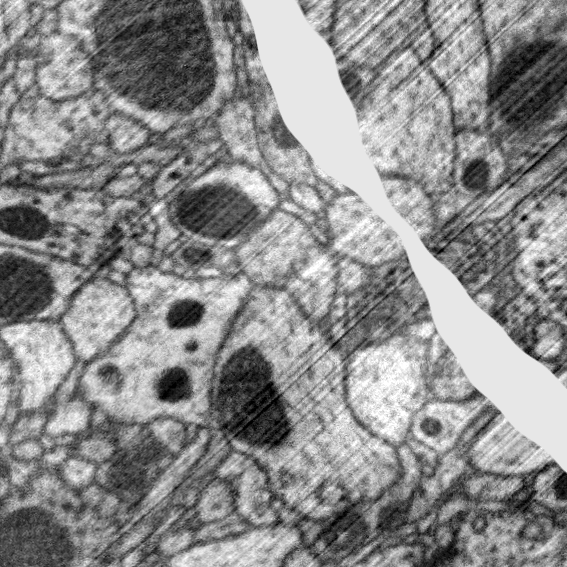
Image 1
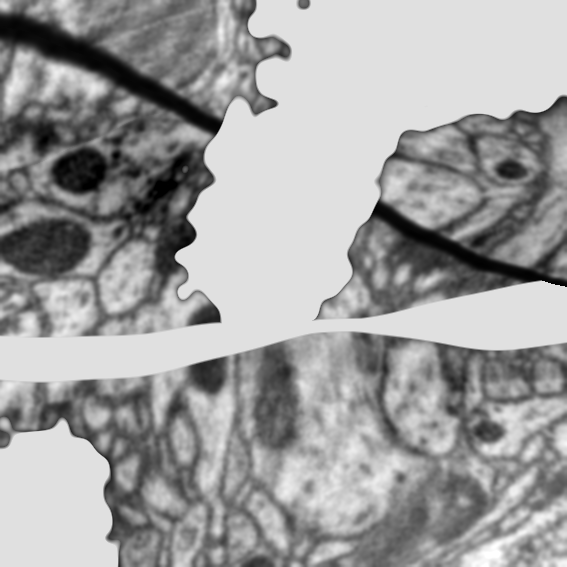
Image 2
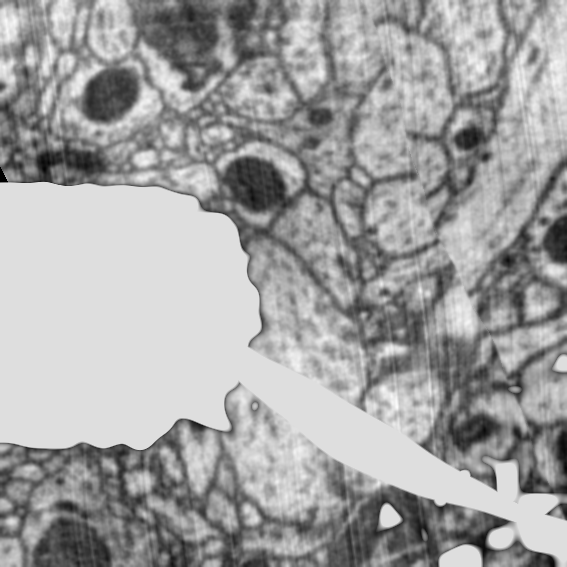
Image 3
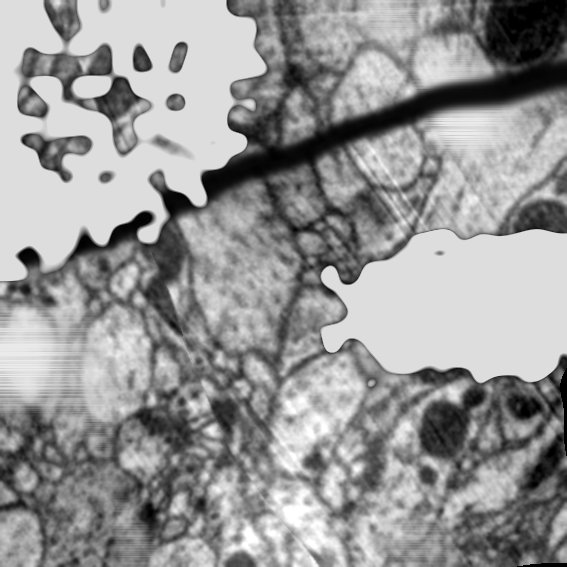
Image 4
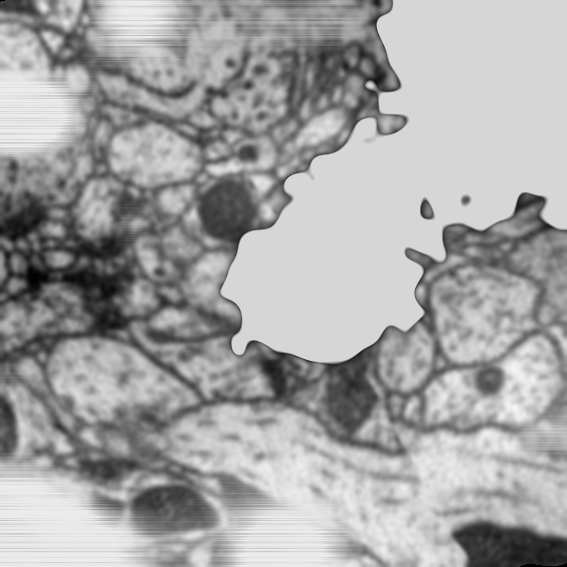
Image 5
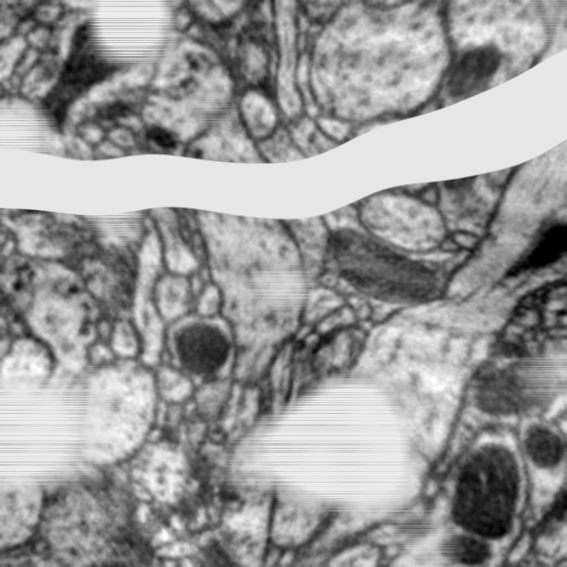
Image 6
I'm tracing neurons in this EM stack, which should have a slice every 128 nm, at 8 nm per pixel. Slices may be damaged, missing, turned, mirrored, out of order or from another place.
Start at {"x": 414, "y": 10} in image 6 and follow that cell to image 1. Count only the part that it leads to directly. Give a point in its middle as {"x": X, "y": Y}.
{"x": 403, "y": 118}

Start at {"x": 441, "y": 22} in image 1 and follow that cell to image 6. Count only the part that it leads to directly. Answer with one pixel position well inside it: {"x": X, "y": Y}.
{"x": 505, "y": 35}

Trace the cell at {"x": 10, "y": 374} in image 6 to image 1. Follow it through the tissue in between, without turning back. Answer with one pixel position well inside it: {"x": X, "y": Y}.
{"x": 44, "y": 354}

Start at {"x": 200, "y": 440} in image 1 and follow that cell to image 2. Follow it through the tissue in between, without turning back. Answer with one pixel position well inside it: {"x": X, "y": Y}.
{"x": 190, "y": 533}

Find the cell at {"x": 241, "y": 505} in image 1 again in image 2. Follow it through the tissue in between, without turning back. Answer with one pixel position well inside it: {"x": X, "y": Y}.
{"x": 275, "y": 528}

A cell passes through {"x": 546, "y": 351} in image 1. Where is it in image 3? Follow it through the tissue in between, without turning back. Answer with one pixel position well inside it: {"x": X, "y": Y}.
{"x": 540, "y": 302}

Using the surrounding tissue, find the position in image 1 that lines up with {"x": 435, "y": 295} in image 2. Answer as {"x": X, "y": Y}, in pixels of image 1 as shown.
{"x": 385, "y": 351}

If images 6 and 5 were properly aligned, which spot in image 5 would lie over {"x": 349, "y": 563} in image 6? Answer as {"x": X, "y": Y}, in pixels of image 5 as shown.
{"x": 45, "y": 432}

